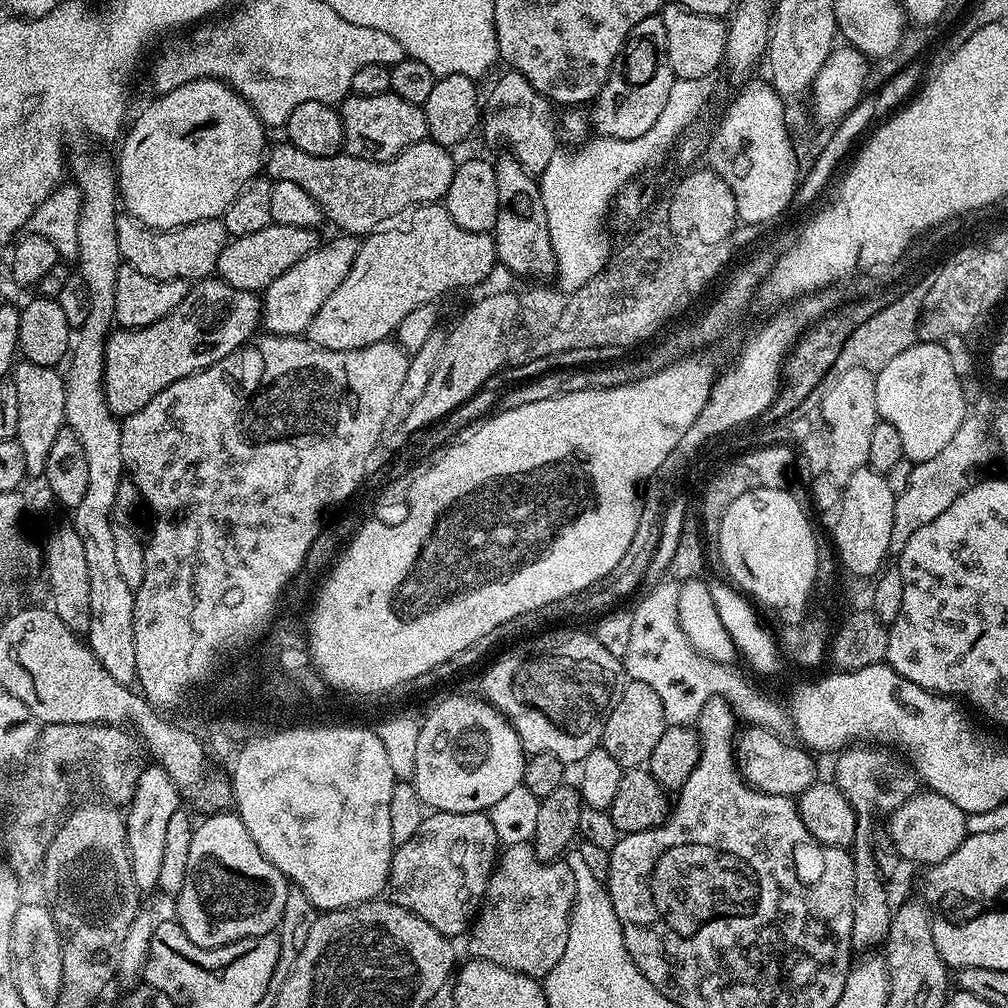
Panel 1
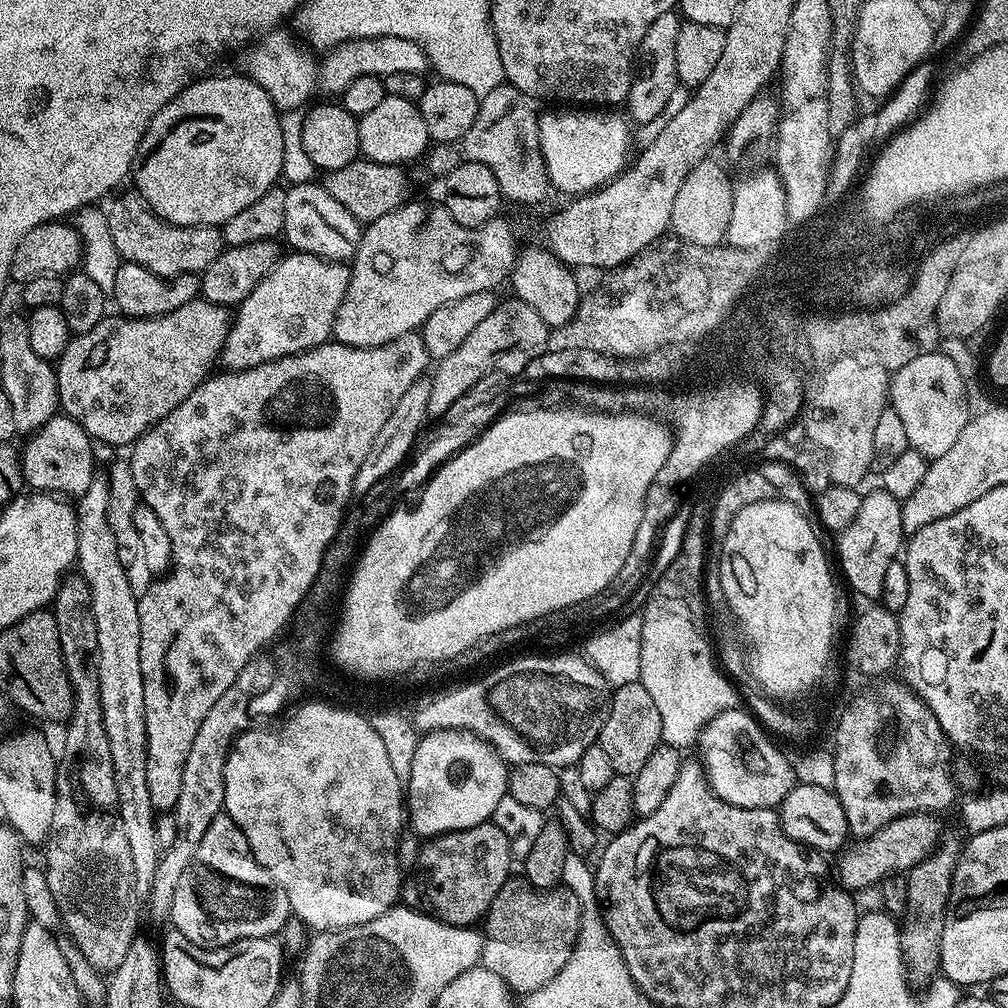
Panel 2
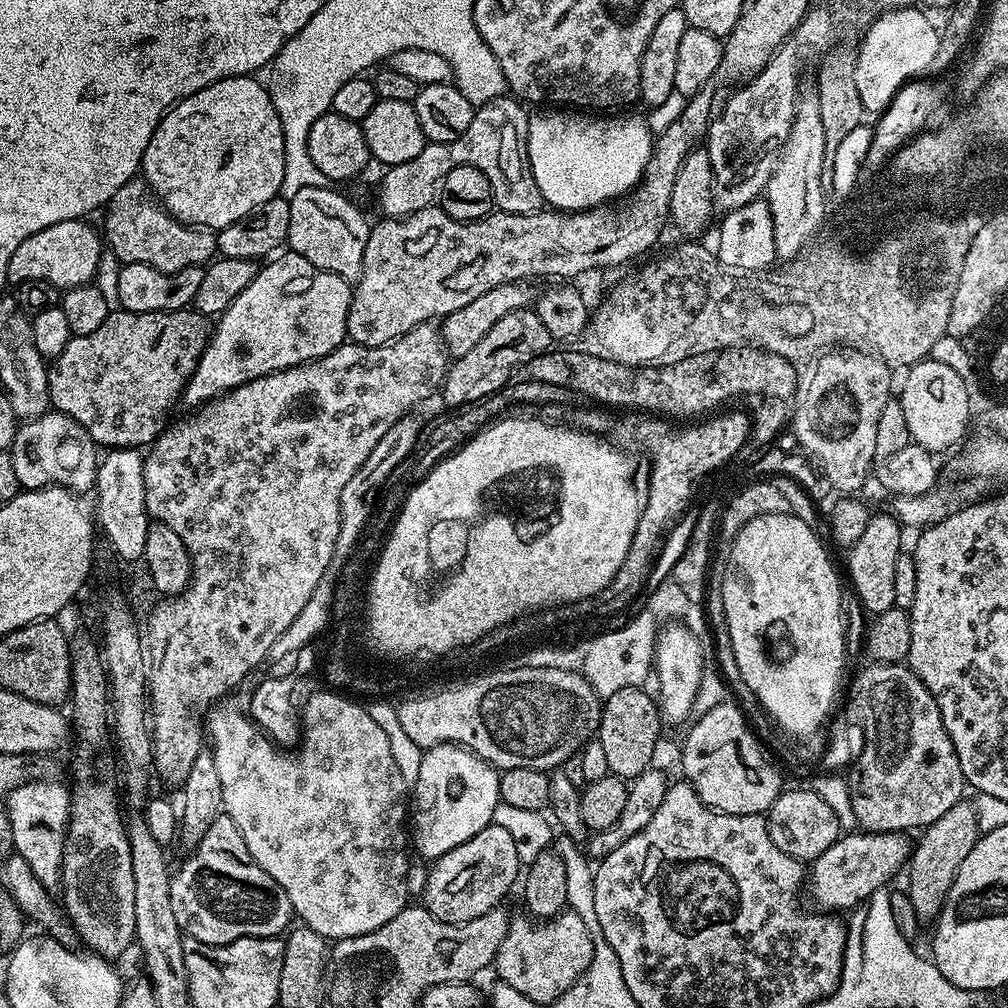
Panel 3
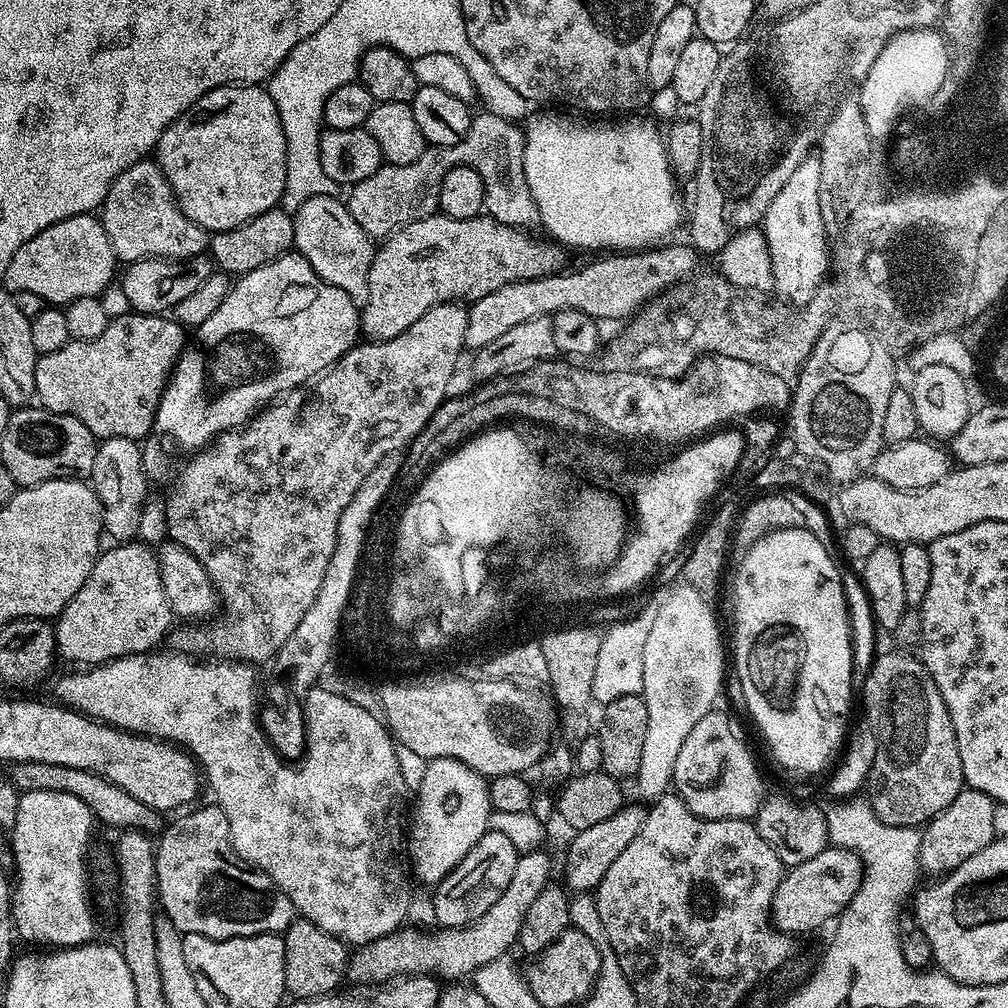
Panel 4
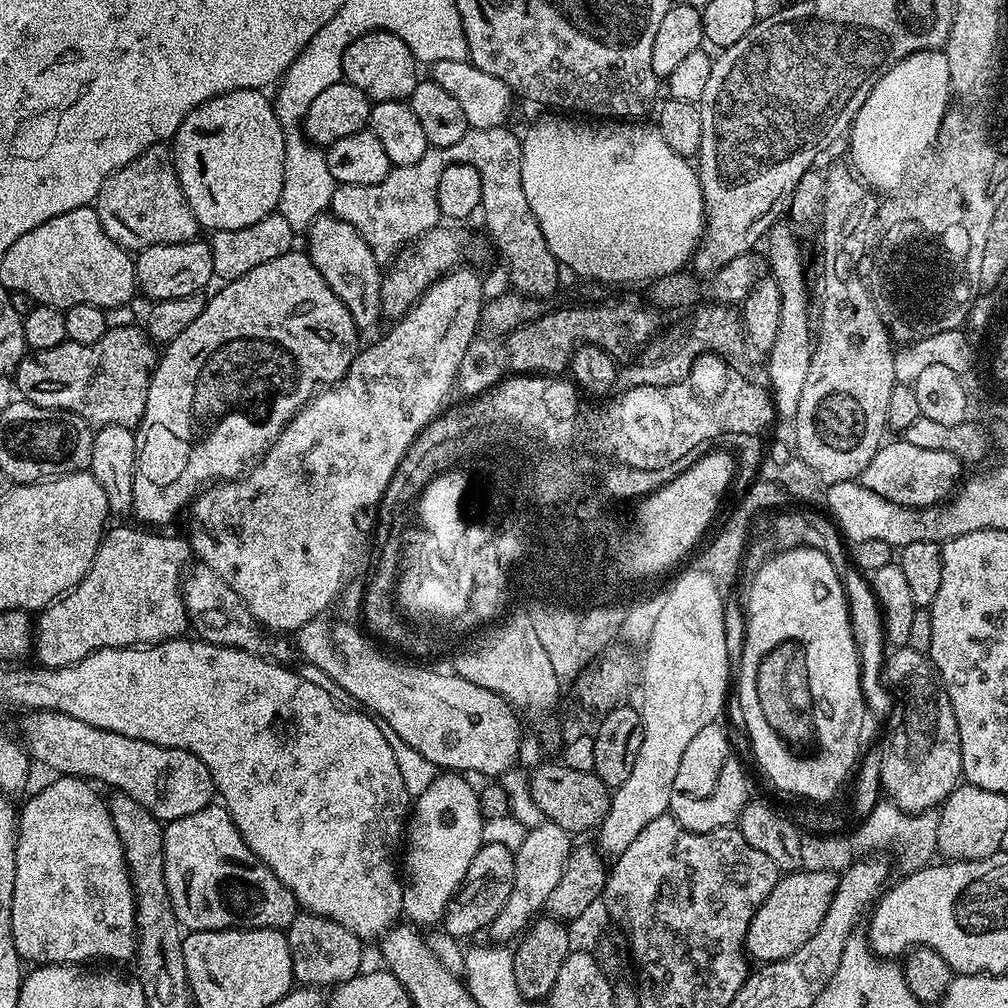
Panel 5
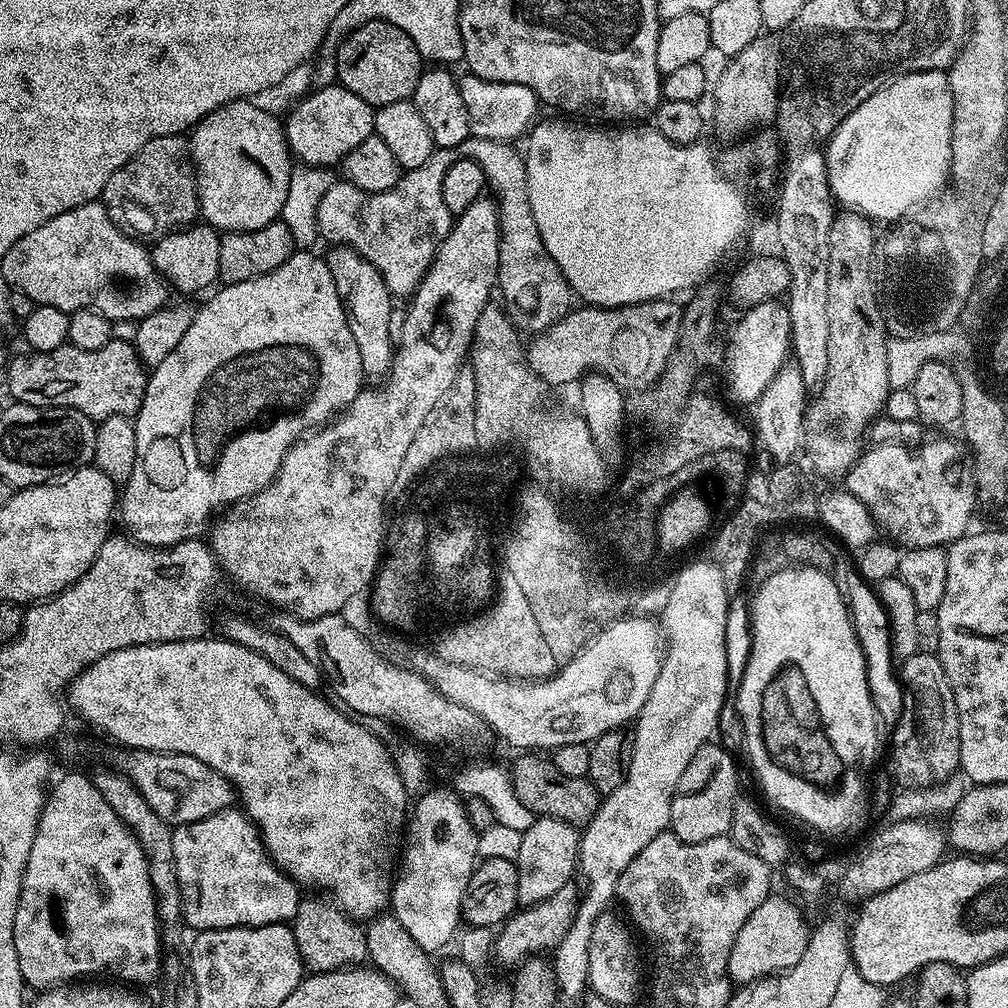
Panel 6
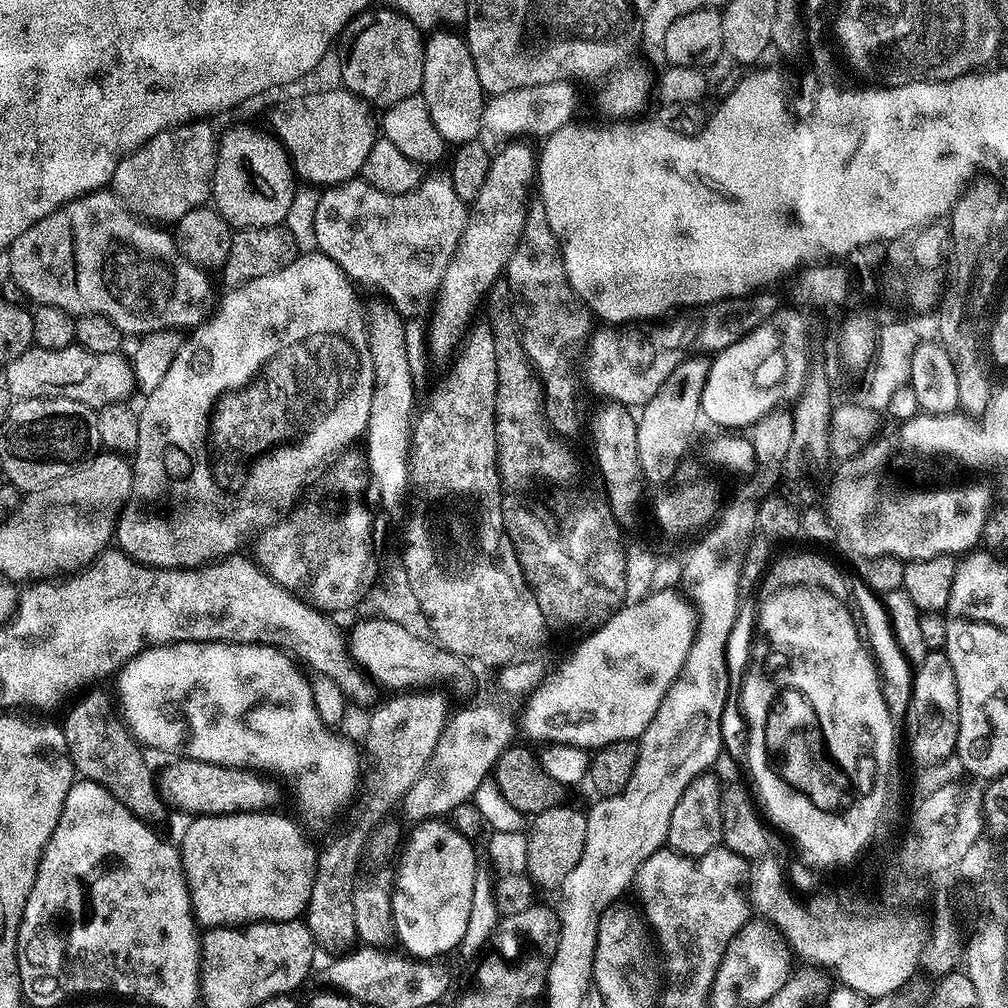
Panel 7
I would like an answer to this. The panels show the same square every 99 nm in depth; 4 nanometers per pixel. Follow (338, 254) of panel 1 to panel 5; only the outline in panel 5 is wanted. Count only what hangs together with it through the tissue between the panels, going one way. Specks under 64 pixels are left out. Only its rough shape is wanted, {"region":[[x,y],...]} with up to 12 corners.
{"region":[[307,251],[167,341],[132,512],[243,477],[358,351]]}

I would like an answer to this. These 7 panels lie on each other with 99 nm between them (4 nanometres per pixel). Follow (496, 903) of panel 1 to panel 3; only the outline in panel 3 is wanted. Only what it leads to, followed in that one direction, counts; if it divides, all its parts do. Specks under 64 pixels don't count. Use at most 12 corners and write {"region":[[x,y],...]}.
{"region":[[570,910],[513,915],[494,969],[550,1006],[588,969],[594,933]]}

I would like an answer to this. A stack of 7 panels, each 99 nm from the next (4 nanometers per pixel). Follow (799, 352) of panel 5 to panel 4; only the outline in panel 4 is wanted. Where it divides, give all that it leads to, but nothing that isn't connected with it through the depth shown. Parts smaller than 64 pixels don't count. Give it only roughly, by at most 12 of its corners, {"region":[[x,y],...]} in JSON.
{"region":[[809,154],[770,202],[762,231],[772,286],[809,292],[830,247]]}

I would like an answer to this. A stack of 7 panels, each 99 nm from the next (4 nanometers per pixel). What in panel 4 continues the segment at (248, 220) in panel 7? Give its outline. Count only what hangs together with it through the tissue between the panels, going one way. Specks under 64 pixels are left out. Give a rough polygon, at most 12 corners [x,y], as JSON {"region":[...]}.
{"region":[[267,87],[211,88],[154,159],[208,233],[281,203]]}

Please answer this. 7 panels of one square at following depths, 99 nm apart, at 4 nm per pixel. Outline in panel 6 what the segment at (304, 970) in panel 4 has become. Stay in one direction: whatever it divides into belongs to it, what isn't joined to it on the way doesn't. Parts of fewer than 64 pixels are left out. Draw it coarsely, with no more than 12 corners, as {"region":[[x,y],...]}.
{"region":[[301,899],[301,959],[333,972],[367,959],[364,928],[333,901]]}

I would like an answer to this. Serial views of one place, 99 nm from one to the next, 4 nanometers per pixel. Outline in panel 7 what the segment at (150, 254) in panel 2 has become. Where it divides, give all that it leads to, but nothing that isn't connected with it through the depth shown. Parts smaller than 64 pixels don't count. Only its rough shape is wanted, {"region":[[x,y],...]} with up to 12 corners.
{"region":[[167,128],[118,162],[111,191],[175,225],[209,203],[218,132]]}

